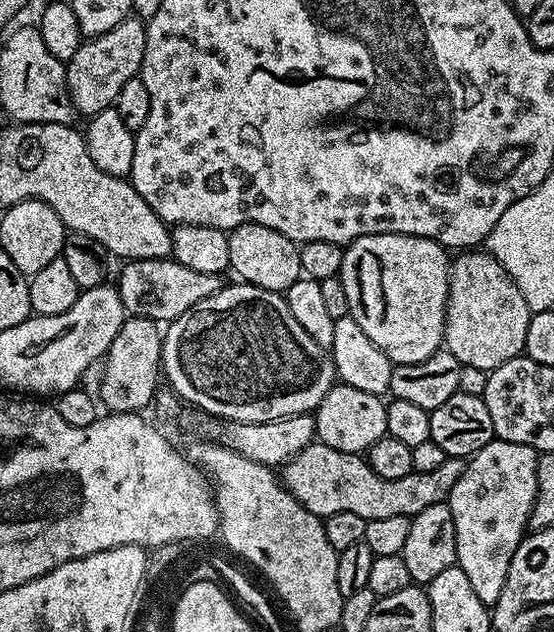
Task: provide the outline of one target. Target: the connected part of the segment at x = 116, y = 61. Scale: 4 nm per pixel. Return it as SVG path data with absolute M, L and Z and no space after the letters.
M129 17L125 21L121 21L121 25L113 25L113 29L109 29L109 33L84 38L83 44L77 49L77 53L73 53L73 57L66 60L67 88L71 94L71 103L80 116L90 117L101 113L106 107L116 106L121 88L125 86L125 81L138 76L145 57L146 40L146 22L138 17Z

